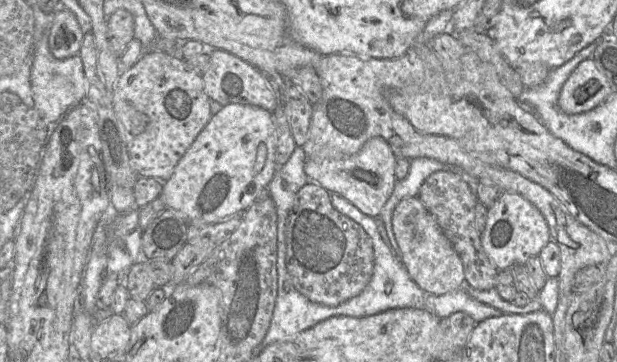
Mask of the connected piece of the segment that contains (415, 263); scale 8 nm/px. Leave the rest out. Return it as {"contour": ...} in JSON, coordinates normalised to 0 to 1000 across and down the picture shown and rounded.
{"contour":[[[677,544],[656,547],[643,564],[635,591],[635,630],[652,699],[652,729],[681,798],[710,818],[752,790],[746,707]]]}

